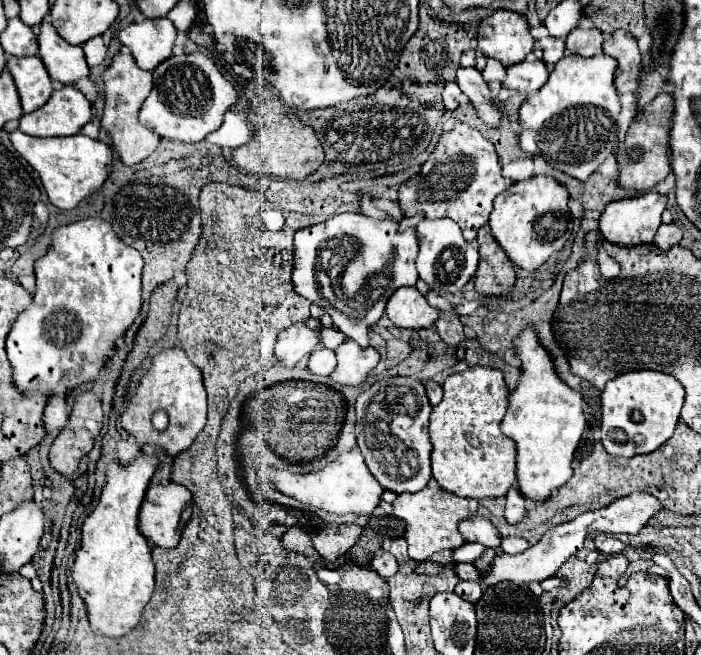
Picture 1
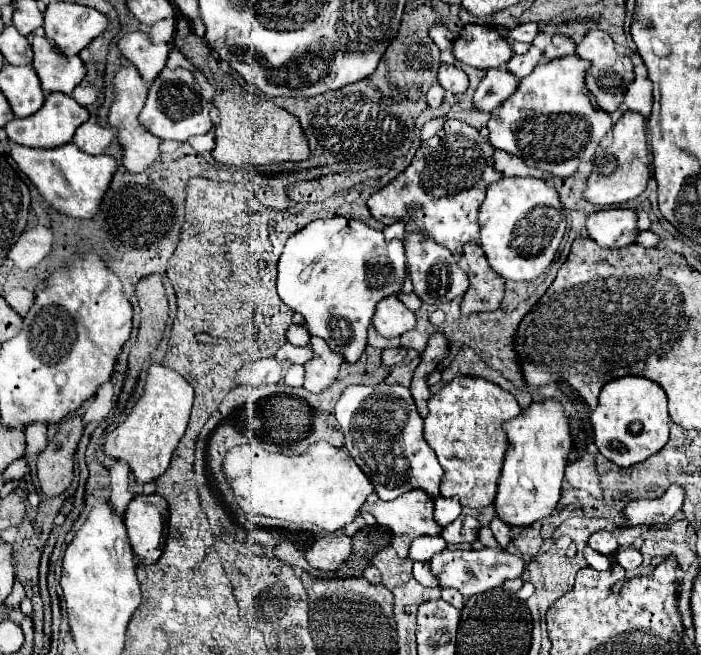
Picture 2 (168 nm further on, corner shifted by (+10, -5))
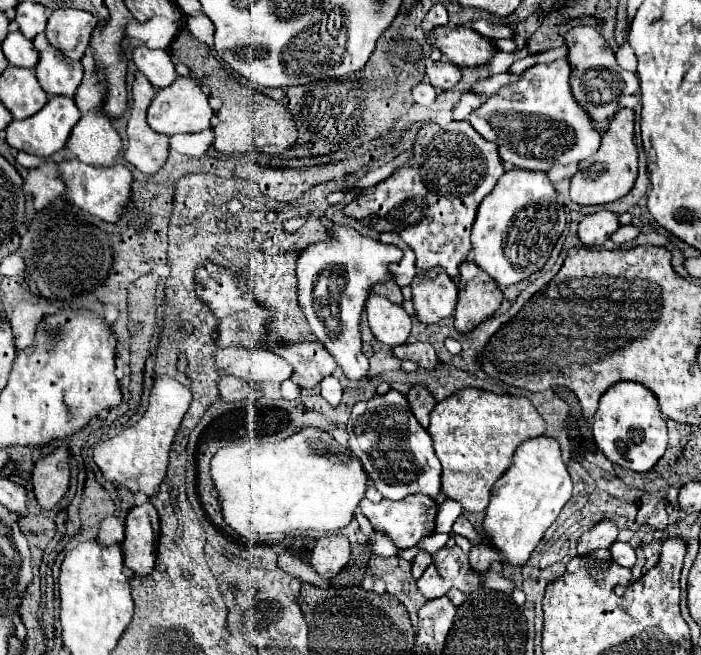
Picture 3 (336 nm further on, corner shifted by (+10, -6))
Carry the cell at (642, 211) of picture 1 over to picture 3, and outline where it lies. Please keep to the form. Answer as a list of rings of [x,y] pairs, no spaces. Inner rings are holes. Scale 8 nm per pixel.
[[[600,210],[596,214],[584,216],[584,220],[578,224],[578,238],[584,246],[598,248],[612,236],[618,226],[618,216],[614,212]]]

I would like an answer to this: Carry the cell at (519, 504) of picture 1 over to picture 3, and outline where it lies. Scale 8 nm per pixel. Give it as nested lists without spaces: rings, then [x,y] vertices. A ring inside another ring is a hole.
[[[480,542],[478,546],[474,546],[474,548],[470,550],[468,560],[470,560],[470,564],[472,564],[472,570],[482,572],[482,570],[486,570],[492,562],[502,560],[502,558],[500,558],[500,552],[494,552],[492,546],[484,546],[484,542]]]

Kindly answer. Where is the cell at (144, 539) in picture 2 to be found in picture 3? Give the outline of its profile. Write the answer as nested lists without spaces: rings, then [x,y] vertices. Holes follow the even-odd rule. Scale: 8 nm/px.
[[[134,506],[126,516],[126,536],[122,542],[124,564],[136,576],[148,576],[154,570],[154,530],[144,508]]]

